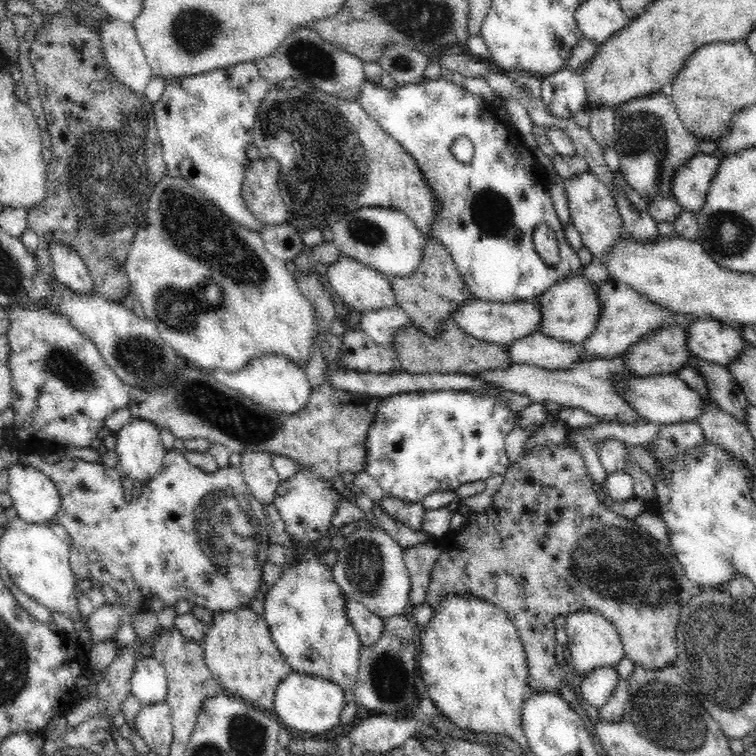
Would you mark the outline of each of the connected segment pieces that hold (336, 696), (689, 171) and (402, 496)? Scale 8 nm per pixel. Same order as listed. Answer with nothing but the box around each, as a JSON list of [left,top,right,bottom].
[[272,671,346,734],[672,154,721,213],[364,390,518,504]]

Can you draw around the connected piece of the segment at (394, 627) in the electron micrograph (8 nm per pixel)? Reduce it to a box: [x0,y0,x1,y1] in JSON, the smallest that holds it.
[352,614,416,720]

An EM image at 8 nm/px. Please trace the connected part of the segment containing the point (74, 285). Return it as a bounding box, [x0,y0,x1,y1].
[46,241,95,294]

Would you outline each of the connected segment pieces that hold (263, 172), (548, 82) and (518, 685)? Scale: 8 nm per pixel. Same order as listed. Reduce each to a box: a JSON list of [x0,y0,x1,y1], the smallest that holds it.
[[242,158,289,225],[541,68,588,118],[419,596,532,748]]

